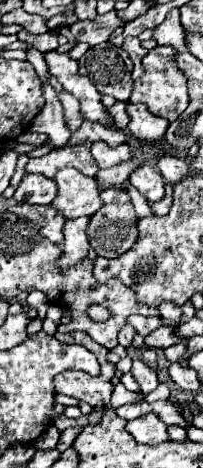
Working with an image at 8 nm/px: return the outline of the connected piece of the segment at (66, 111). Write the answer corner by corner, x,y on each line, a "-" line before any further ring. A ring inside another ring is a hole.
62,90
58,98
63,107
64,120
71,132
77,130
84,121
84,116
80,110
79,100
67,91

